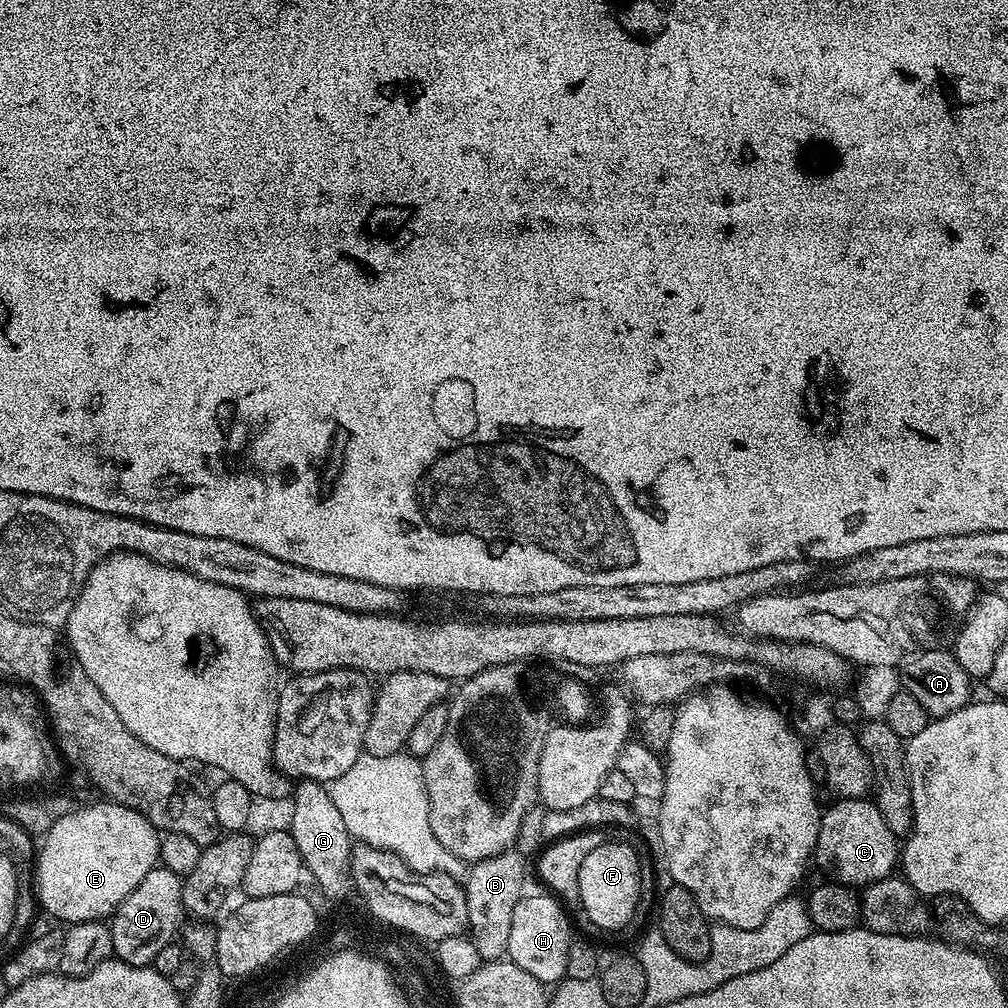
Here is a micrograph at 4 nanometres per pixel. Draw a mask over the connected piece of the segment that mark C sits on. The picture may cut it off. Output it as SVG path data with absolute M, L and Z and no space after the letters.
M840 798L823 809L820 817L820 829L818 830L818 842L814 853L814 864L825 872L825 877L831 878L837 884L847 884L857 890L865 886L885 880L888 876L893 875L895 866L898 864L898 837L886 826L882 814L876 809L875 803L871 799L861 798L850 800Z

